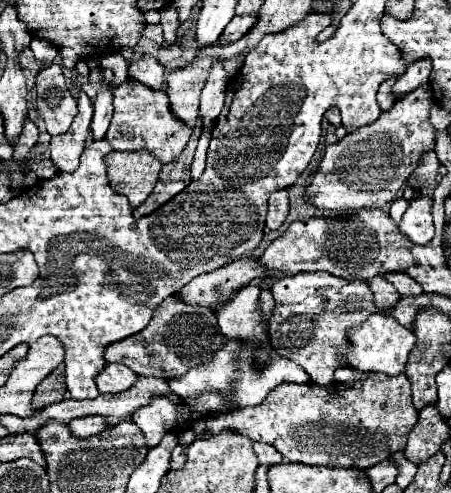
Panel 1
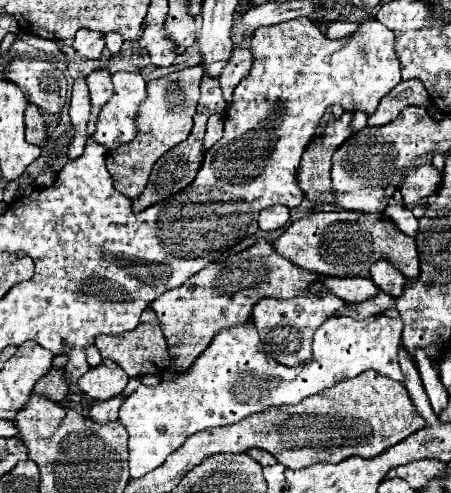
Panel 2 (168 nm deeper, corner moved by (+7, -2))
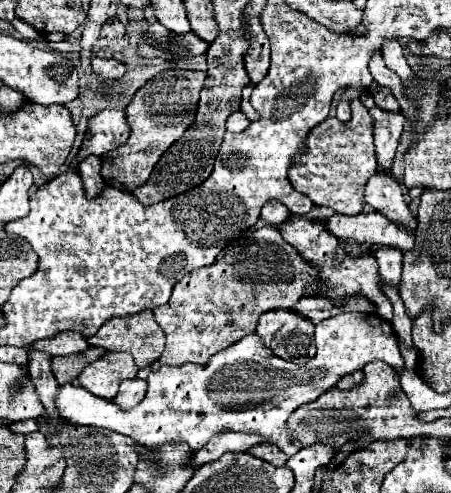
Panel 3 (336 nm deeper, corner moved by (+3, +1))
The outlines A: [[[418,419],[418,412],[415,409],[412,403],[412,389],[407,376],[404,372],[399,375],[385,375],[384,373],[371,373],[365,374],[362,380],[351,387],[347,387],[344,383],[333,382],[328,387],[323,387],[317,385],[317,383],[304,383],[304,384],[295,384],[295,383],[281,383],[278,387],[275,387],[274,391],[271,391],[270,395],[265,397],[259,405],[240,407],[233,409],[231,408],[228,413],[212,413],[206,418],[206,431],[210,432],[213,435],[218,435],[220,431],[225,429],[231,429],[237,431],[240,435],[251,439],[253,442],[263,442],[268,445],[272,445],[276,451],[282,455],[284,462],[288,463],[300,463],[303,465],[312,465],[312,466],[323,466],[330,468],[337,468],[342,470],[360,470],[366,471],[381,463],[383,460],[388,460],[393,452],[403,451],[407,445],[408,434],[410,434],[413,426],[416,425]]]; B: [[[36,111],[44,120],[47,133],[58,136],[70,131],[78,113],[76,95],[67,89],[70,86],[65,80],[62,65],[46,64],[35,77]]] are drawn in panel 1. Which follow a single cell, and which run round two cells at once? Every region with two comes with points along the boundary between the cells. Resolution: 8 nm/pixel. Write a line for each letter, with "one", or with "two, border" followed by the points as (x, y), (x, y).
A: one
B: one

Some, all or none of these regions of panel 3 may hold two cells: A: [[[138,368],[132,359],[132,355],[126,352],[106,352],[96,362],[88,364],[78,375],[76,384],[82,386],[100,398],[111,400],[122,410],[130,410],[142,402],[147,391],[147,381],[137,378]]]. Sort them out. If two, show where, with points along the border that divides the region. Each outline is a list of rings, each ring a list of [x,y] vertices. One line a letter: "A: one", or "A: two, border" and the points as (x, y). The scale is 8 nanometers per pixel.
A: two, border (136, 377), (124, 379), (119, 384), (115, 396), (110, 399)

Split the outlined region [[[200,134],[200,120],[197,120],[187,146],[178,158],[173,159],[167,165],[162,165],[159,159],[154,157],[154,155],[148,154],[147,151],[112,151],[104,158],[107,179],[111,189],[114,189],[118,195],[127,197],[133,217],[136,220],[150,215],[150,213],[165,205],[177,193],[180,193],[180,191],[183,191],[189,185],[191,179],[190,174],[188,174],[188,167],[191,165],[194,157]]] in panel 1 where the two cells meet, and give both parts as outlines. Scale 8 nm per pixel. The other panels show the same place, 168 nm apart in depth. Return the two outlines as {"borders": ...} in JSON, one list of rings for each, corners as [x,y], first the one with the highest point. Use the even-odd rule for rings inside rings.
{"borders":[[[[197,120],[195,128],[193,128],[193,134],[191,134],[189,142],[187,142],[187,146],[183,149],[181,155],[173,159],[171,163],[161,166],[161,172],[156,184],[157,189],[152,191],[151,195],[143,203],[139,204],[139,207],[132,210],[133,217],[136,220],[150,215],[150,213],[165,205],[189,185],[191,179],[190,174],[188,174],[188,167],[194,157],[200,134],[200,120]]],[[[112,151],[104,164],[111,189],[127,197],[132,210],[157,189],[162,164],[147,151]]]]}

